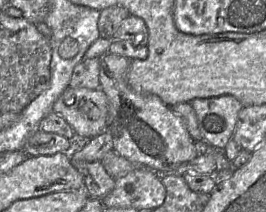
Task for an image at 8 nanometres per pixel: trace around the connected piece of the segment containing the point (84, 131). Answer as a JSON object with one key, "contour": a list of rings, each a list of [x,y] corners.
{"contour":[[[67,87],[53,105],[53,113],[60,115],[80,139],[91,139],[106,130],[108,100],[101,89]]]}

